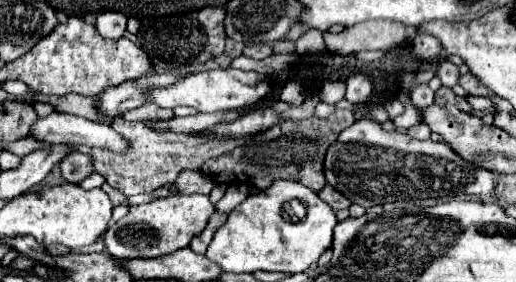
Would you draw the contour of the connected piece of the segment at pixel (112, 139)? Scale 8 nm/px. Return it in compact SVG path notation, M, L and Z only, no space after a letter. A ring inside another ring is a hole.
M49 114L33 124L31 136L47 144L69 144L81 148L107 148L113 152L125 152L129 140L115 132L109 124L77 118L71 114Z

